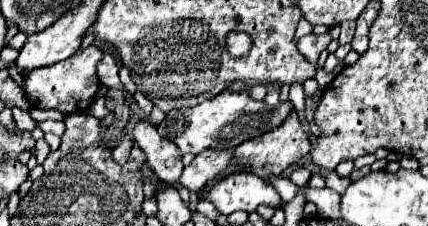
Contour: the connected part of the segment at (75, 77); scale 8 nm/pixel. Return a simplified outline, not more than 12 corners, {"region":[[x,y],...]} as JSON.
{"region":[[94,44],[22,72],[34,108],[88,110],[100,90]]}

